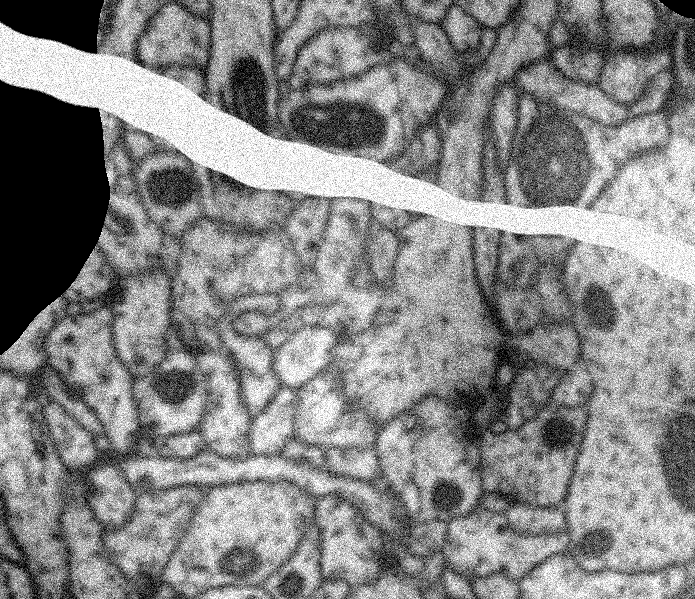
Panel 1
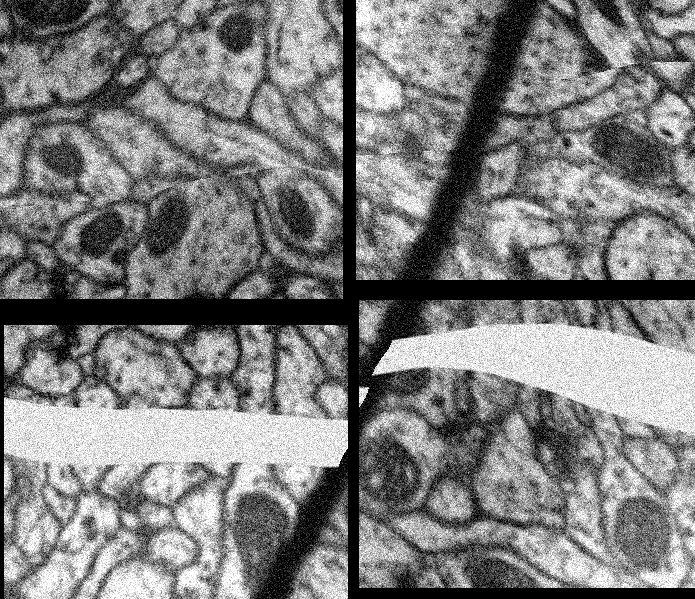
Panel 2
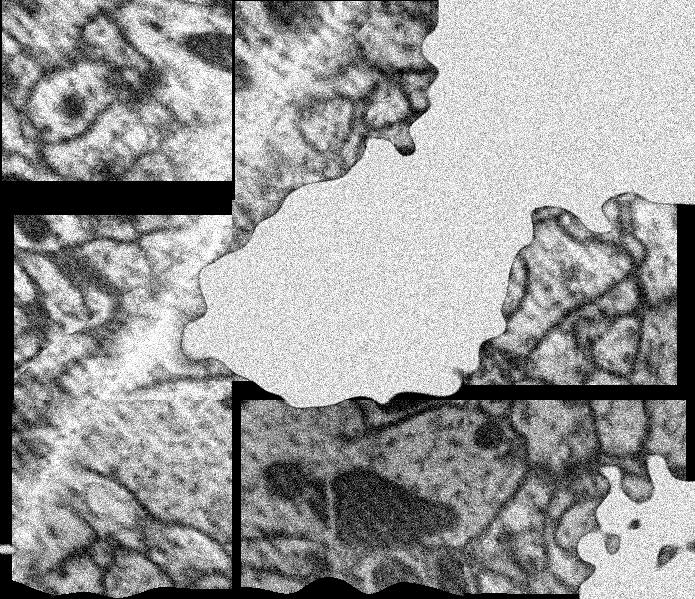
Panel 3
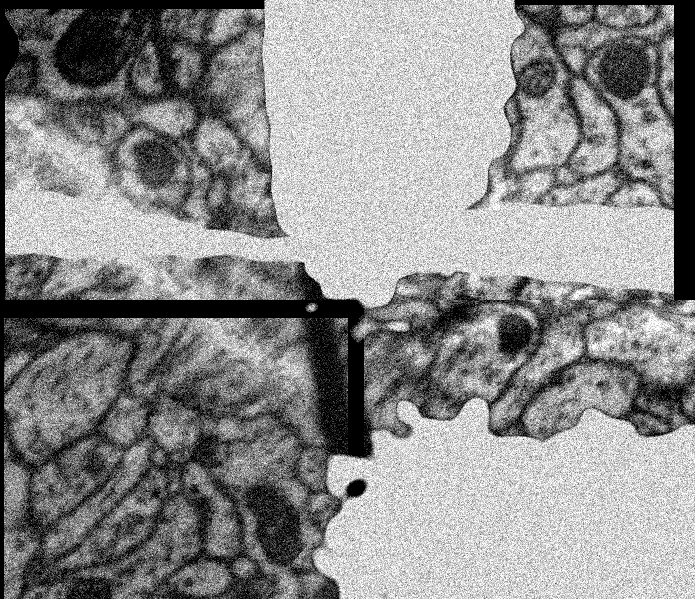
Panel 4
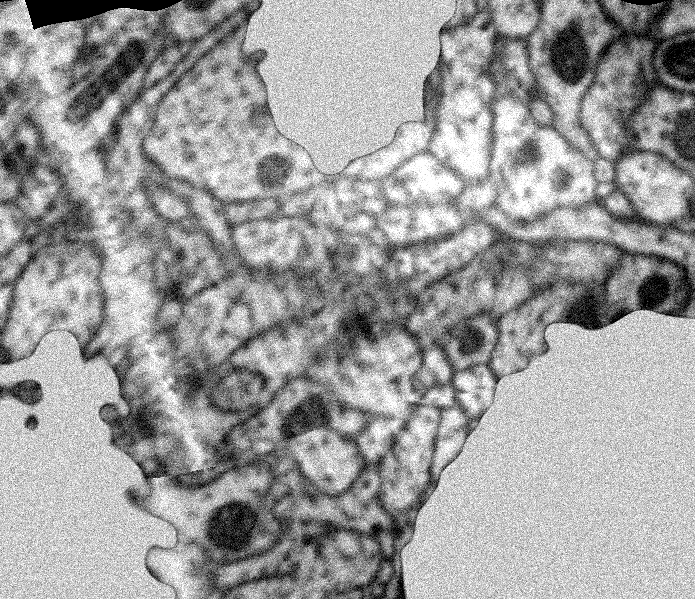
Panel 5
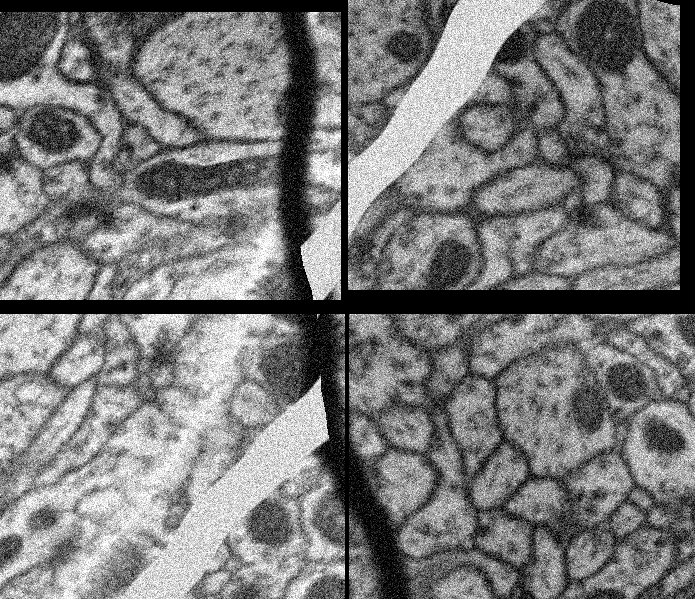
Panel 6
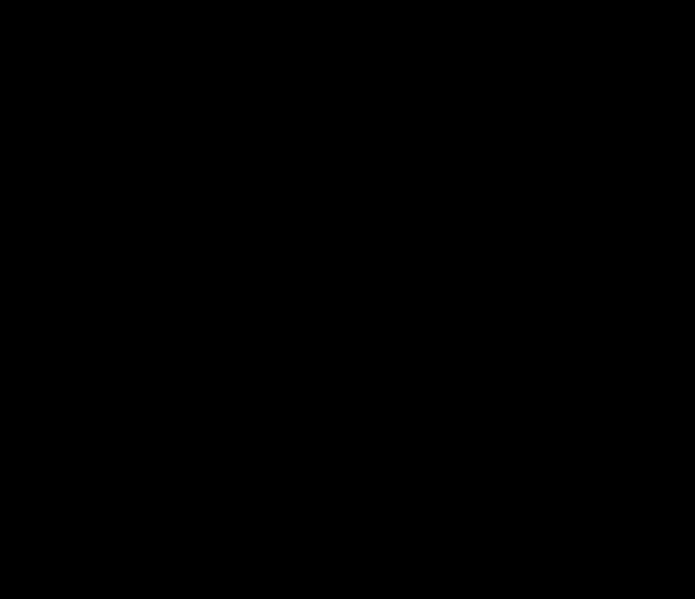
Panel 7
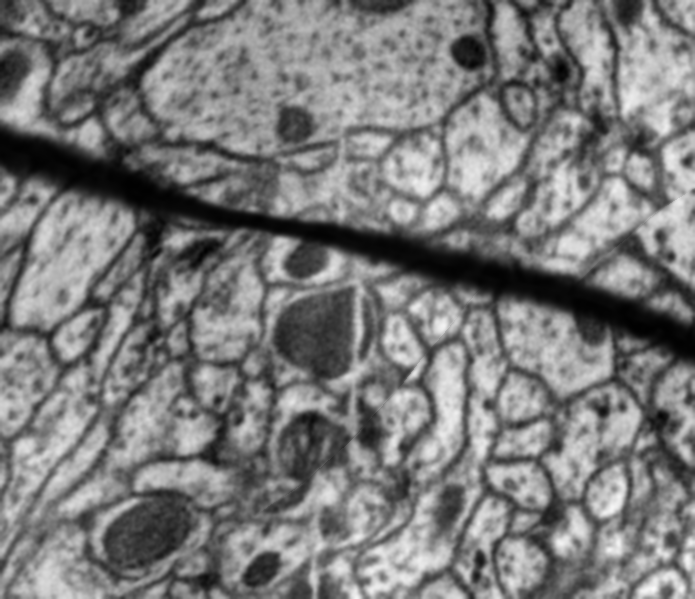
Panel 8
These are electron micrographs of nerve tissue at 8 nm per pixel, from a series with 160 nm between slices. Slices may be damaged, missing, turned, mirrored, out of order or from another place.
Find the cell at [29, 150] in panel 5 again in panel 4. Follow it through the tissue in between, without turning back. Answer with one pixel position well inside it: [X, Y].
[147, 167]

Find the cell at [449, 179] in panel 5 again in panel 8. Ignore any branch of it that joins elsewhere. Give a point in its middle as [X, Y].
[418, 167]

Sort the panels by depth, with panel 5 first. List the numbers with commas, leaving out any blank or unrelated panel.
5, 2, 8, 6, 4, 1, 3

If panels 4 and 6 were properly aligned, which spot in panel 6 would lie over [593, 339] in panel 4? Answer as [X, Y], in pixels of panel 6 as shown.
[548, 257]

